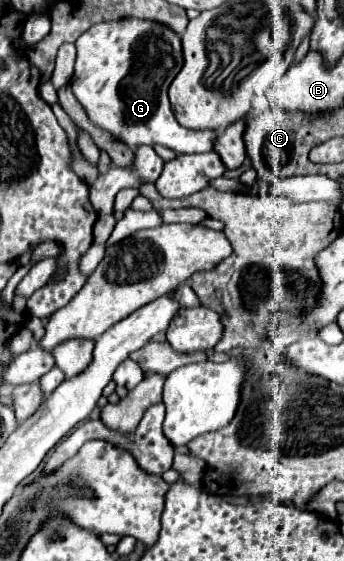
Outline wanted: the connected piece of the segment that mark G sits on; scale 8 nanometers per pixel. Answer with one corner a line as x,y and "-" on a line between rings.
122,18
118,22
101,22
93,25
75,42
77,55
74,74
70,78
70,86
78,102
84,106
88,120
106,130
116,140
128,144
130,148
136,146
166,146
176,154
196,154
212,150
212,142
216,132
198,134
198,130
188,130
180,126
170,110
168,102
168,86
174,76
180,72
182,62
182,38
168,30
168,26
160,22
148,22
146,18

